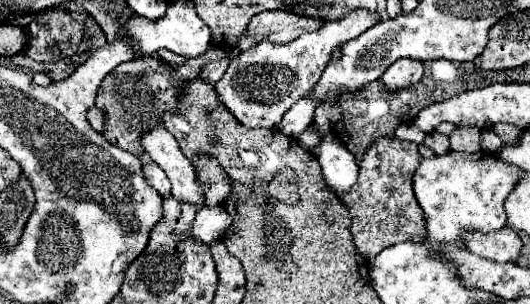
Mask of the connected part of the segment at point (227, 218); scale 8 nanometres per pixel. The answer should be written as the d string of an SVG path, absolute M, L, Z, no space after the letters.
M204 206L196 212L196 218L190 228L190 238L202 240L208 244L208 240L218 240L232 223L231 216L226 213L224 207Z

